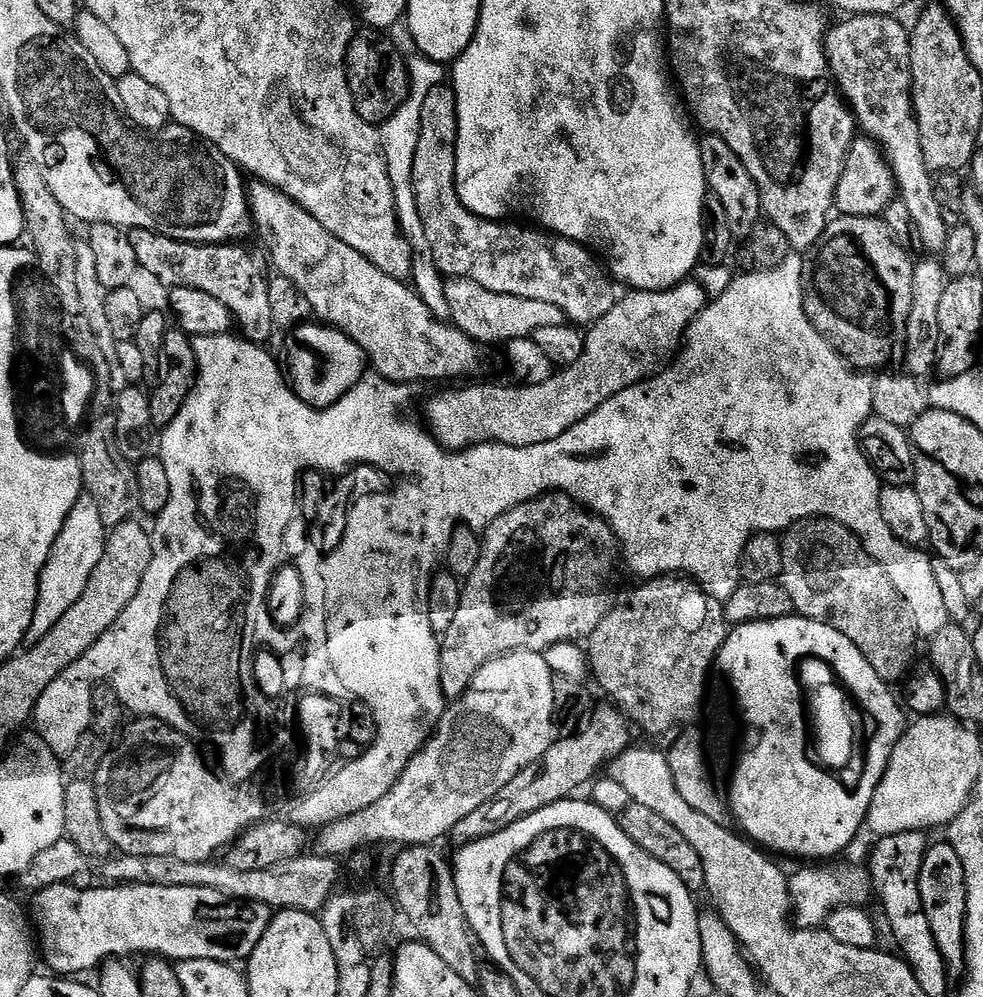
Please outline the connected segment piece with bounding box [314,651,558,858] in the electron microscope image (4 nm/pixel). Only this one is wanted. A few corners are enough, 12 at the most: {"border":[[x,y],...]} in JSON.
{"border":[[539,652],[496,656],[315,855],[426,844],[558,736]]}

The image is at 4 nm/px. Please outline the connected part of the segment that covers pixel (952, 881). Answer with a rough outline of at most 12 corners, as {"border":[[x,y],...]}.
{"border":[[947,842],[922,862],[930,930],[952,974],[964,971],[966,874]]}

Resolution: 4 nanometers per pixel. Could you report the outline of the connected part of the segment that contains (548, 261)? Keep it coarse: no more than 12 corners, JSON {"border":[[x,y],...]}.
{"border":[[456,96],[422,102],[412,176],[445,277],[548,302],[616,303],[583,244],[484,228],[456,193]]}

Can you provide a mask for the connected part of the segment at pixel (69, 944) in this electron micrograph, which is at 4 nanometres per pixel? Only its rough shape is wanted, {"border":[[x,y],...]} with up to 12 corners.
{"border":[[46,886],[60,978],[148,952],[247,961],[273,909],[198,886]]}

